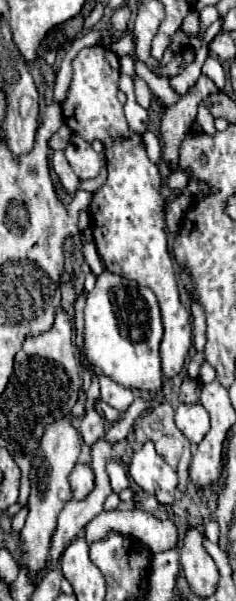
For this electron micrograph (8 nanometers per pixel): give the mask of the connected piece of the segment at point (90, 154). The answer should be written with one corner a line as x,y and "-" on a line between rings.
73,137
71,143
67,145
65,149
65,155
67,155
67,161
69,165
73,167
75,175
83,181
83,179
93,179
99,175
101,167
103,167
103,161
101,161
101,155
91,147
91,143
87,143
85,139
81,137

